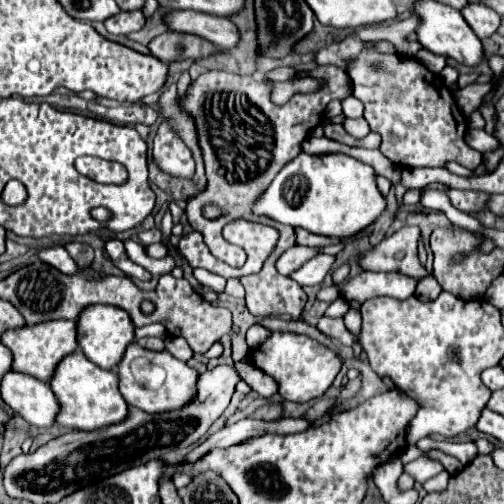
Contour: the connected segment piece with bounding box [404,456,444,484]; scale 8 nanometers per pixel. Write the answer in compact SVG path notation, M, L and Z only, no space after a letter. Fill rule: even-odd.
M420 456L414 462L410 462L410 464L404 466L404 472L408 472L410 476L414 476L414 480L420 482L420 484L426 482L428 478L440 474L442 470L444 470L444 466L438 460L432 460L428 456Z

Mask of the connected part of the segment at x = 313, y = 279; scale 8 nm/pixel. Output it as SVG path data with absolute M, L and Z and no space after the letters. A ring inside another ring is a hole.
M318 254L318 256L310 258L308 262L304 262L298 270L294 270L294 272L290 274L290 278L296 280L300 286L320 284L320 282L324 280L324 276L330 272L332 262L334 262L334 256Z

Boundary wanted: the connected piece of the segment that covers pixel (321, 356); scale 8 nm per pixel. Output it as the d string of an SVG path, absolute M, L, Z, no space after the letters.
M270 332L270 336L248 354L250 362L278 382L278 394L290 402L308 402L320 398L334 382L340 364L338 356L310 336L296 332Z

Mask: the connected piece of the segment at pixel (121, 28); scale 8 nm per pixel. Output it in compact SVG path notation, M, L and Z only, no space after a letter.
M132 10L132 12L120 12L108 20L104 20L104 26L110 34L130 34L136 32L144 26L144 14L140 10Z

